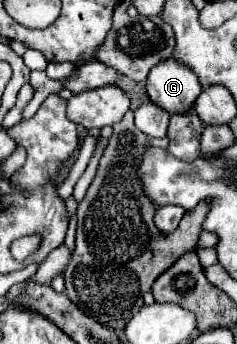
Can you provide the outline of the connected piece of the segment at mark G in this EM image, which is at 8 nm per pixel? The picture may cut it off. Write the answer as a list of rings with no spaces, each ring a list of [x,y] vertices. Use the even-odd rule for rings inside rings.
[[[176,59],[158,63],[148,75],[146,89],[150,101],[170,115],[188,113],[202,91],[198,77]]]

